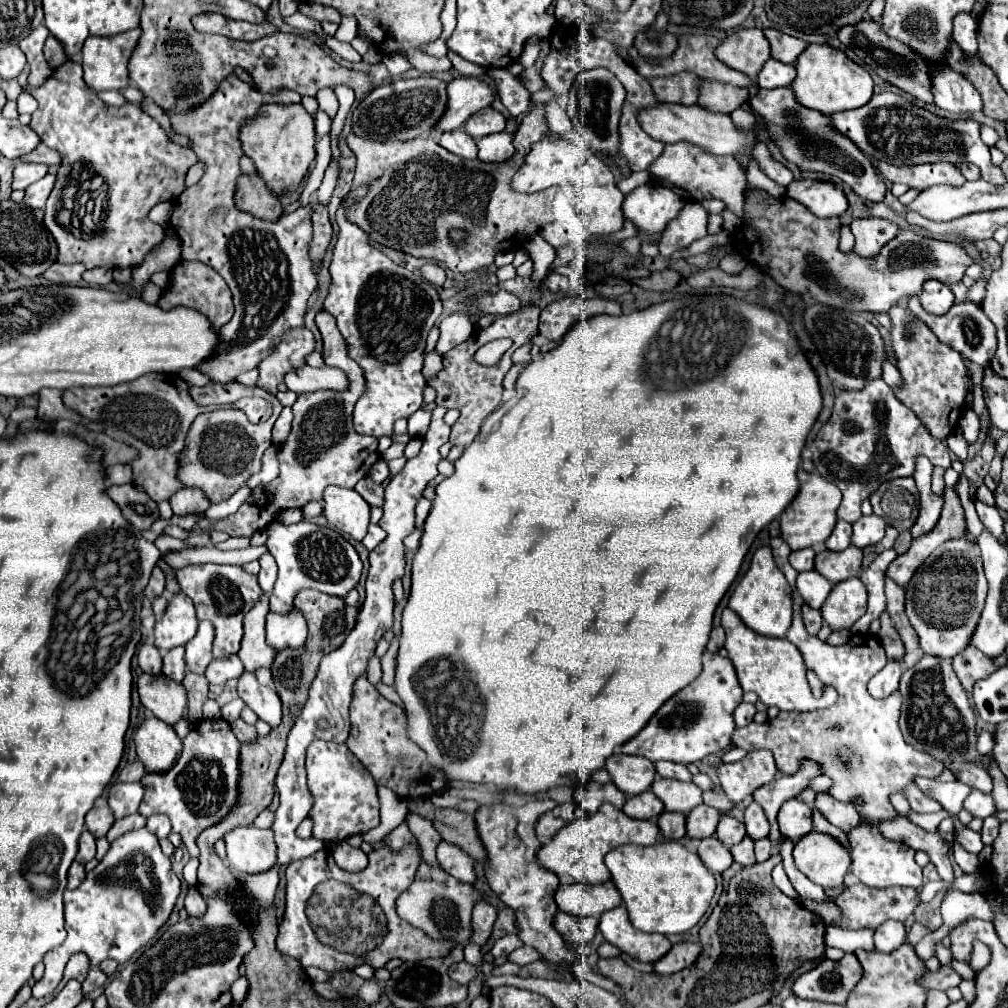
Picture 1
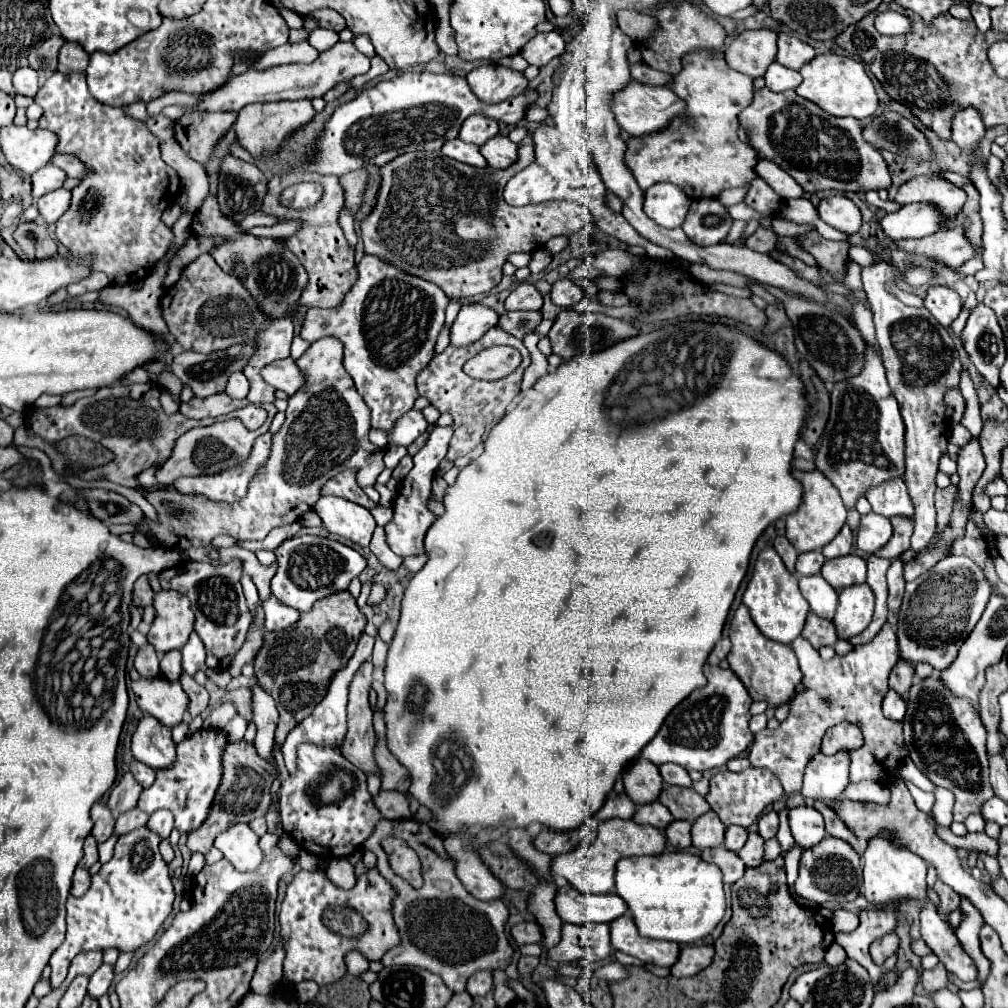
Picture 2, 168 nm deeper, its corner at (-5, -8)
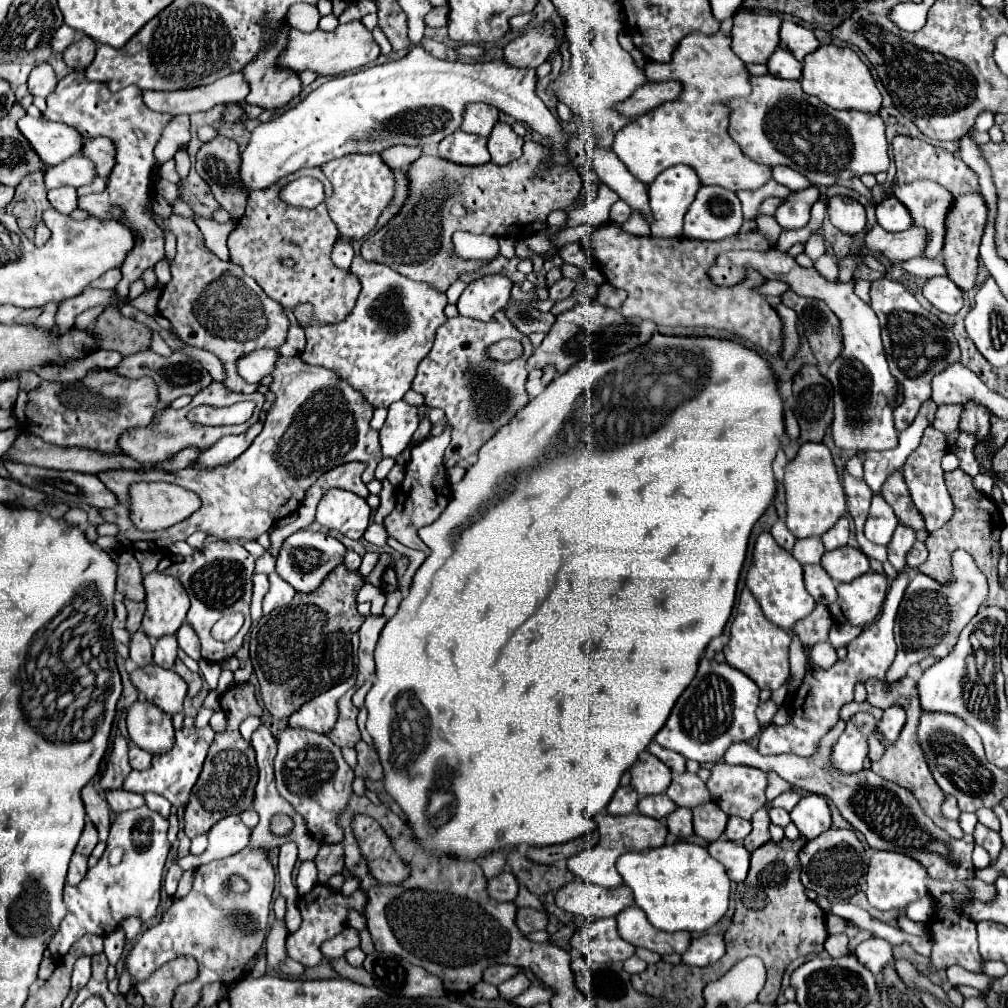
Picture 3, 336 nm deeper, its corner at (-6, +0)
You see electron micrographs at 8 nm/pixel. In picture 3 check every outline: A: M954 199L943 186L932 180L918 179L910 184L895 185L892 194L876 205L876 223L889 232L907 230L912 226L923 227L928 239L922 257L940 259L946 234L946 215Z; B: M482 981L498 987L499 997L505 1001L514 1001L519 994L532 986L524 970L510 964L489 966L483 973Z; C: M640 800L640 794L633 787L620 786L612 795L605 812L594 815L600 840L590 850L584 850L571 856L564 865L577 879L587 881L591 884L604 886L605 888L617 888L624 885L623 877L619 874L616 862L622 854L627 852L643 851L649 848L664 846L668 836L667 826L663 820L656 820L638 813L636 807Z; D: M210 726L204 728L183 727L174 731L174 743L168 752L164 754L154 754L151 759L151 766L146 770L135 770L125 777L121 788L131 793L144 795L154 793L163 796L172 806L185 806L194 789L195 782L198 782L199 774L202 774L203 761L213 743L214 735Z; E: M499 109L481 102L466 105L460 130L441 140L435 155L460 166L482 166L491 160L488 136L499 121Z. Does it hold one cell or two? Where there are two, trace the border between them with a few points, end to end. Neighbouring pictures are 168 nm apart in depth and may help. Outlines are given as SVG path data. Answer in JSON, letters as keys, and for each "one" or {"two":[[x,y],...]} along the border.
{"A":{"two":[[891,194],[905,206],[912,225]]},"B":{"two":[[522,971],[509,977],[498,987]]},"C":{"two":[[605,812],[615,815],[636,812]]},"D":"one","E":{"two":[[460,129],[476,135],[483,135],[487,138]]}}

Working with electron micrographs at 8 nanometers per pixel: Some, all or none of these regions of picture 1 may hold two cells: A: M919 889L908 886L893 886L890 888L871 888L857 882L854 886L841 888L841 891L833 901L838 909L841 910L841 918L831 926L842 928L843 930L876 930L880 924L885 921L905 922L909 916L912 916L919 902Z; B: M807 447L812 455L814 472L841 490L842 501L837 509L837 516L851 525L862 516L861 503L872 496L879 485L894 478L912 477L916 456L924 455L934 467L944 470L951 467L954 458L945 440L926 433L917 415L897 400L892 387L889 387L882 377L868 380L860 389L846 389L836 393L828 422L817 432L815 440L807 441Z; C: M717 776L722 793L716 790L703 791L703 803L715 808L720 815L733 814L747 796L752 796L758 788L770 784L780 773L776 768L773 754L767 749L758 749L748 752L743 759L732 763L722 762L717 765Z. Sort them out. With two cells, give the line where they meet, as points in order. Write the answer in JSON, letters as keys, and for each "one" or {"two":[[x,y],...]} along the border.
{"A":"one","B":"one","C":"one"}

